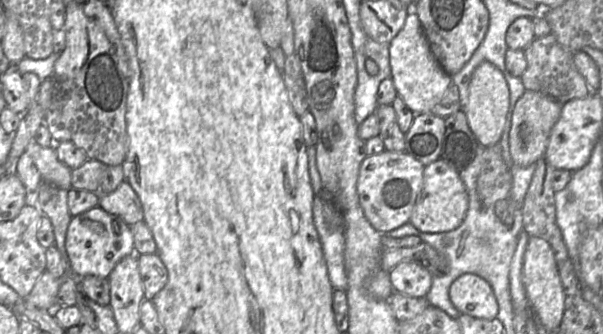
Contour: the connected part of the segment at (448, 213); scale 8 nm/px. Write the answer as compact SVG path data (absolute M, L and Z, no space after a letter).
M440 159L426 165L422 189L415 202L409 223L423 233L449 232L461 225L467 210L468 195L459 172Z

